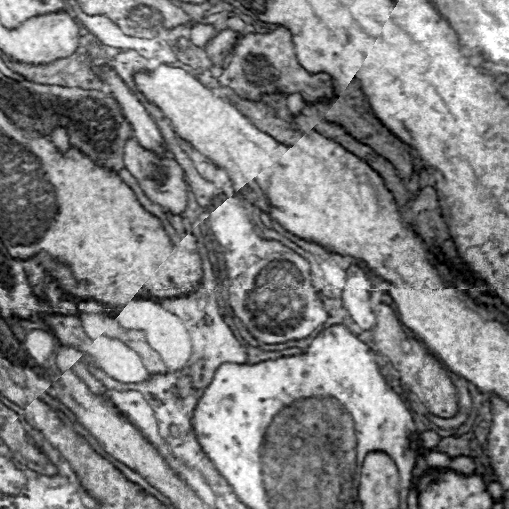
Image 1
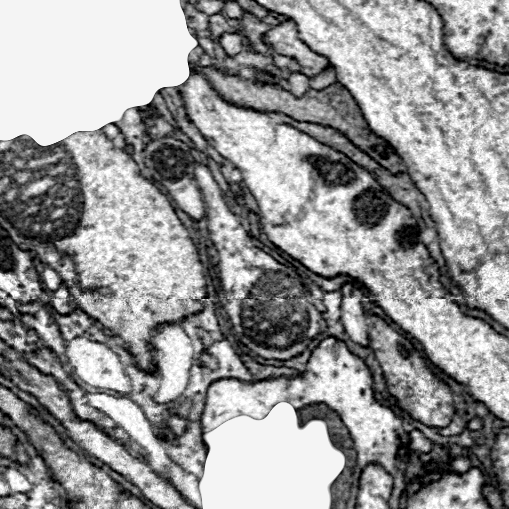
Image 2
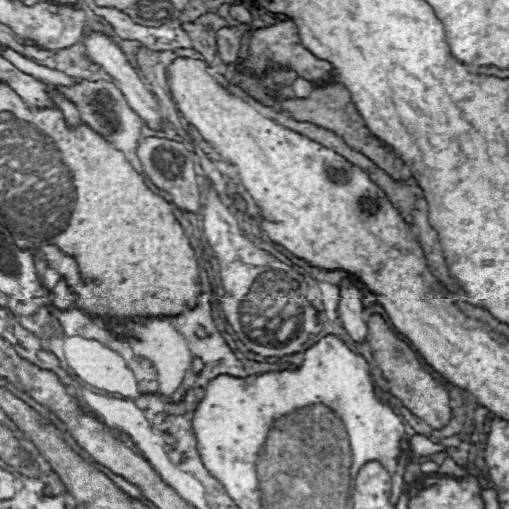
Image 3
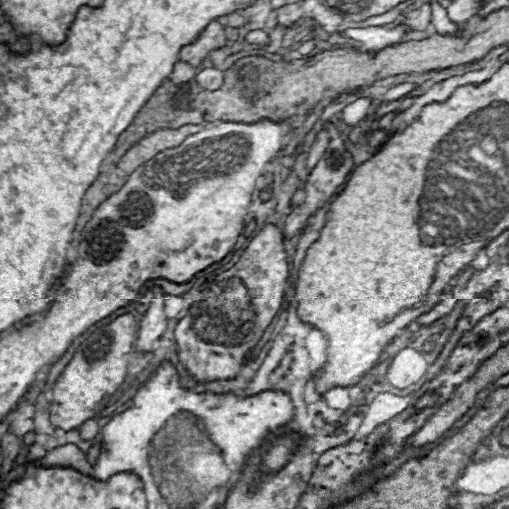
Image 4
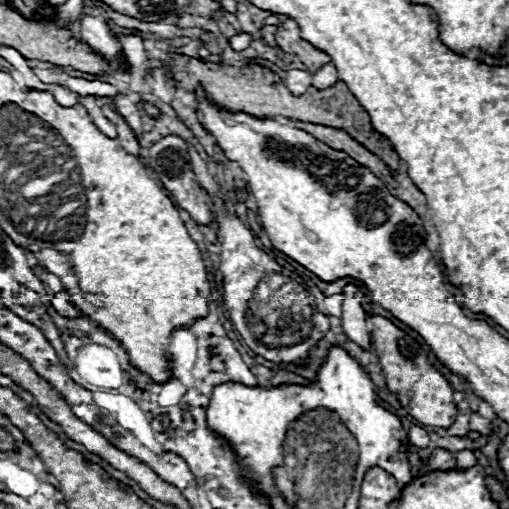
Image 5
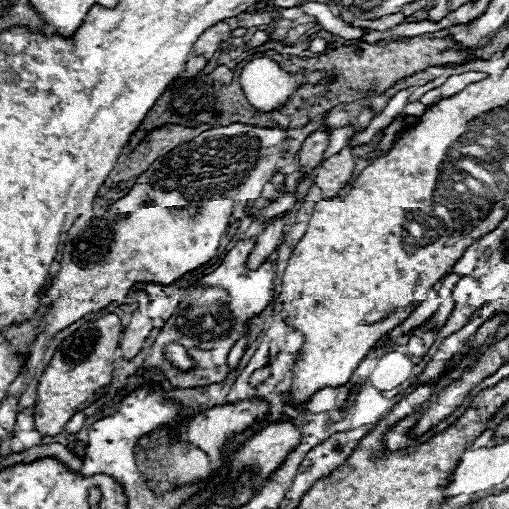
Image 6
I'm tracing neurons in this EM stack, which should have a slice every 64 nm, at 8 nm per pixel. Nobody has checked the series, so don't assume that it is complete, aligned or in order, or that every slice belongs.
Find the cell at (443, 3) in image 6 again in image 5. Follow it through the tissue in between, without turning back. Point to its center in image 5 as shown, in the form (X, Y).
(96, 35)

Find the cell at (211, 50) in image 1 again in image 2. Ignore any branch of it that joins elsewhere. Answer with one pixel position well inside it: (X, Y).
(233, 44)

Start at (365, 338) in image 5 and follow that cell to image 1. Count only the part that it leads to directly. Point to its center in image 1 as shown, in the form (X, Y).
(356, 296)

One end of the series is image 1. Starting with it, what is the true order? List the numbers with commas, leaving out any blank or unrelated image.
1, 3, 2, 5, 4, 6

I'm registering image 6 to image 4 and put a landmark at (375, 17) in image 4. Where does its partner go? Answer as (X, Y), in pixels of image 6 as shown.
(388, 17)

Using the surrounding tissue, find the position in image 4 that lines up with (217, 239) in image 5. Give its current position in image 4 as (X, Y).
(291, 239)

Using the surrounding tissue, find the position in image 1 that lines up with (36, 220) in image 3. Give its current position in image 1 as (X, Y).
(28, 230)

